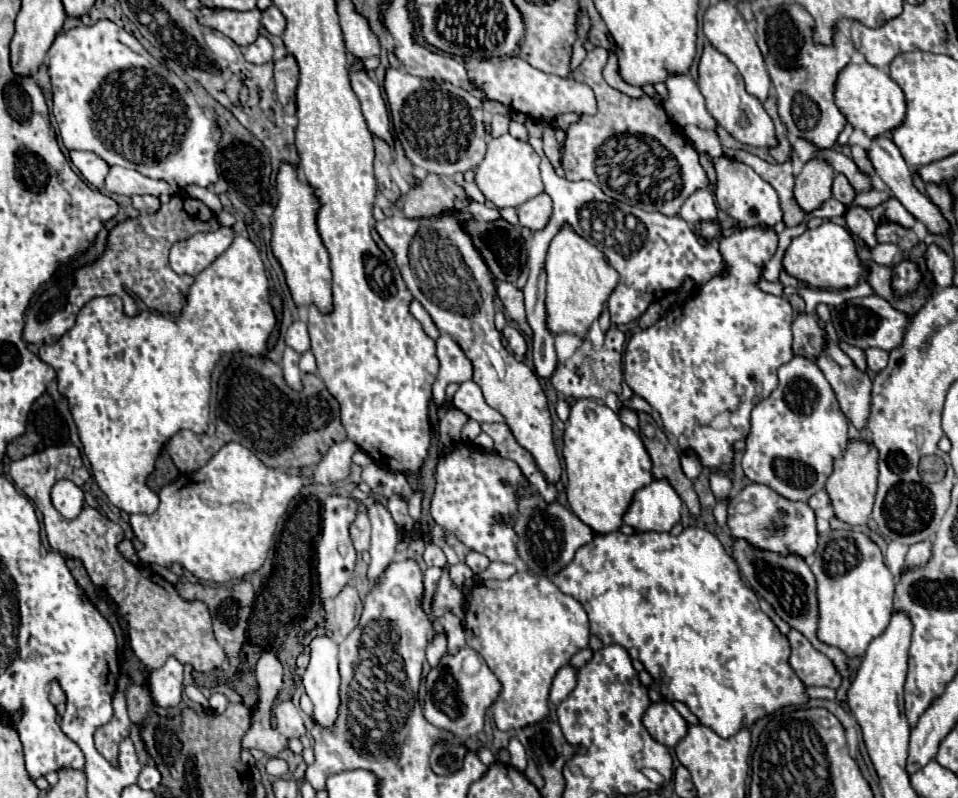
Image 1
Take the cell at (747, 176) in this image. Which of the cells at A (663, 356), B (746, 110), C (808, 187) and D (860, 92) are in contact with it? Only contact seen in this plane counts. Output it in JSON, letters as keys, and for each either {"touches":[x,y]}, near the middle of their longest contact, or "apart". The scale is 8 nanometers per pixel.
{"A":{"touches":[758,227]},"B":"apart","C":"apart","D":"apart"}

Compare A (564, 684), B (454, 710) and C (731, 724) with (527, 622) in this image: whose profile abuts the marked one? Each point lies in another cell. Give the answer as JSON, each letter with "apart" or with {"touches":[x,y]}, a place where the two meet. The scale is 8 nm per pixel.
{"A":{"touches":[551,683]},"B":{"touches":[497,679]},"C":{"touches":[577,601]}}

